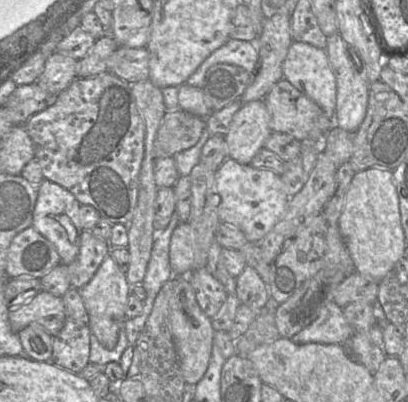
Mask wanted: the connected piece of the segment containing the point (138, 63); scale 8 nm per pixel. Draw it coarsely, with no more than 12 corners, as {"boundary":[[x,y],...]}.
{"boundary":[[118,46],[108,71],[129,83],[148,80],[146,47]]}

